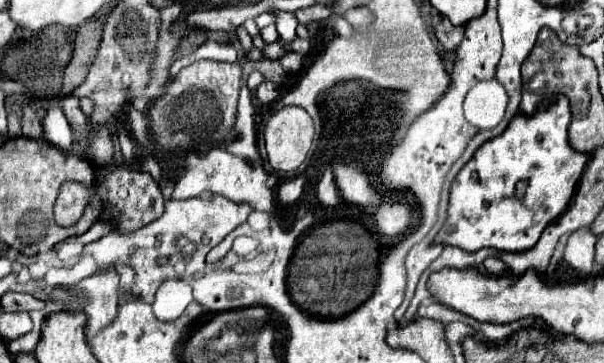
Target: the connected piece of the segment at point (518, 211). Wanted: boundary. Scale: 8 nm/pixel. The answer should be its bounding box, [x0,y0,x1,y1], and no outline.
[433,95,587,253]

